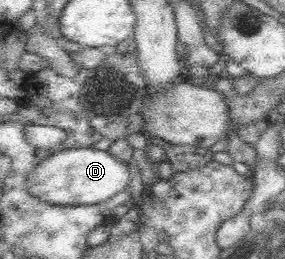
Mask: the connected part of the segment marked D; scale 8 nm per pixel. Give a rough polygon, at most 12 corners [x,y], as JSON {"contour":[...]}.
{"contour":[[105,145],[60,149],[27,178],[52,205],[96,205],[130,186]]}

